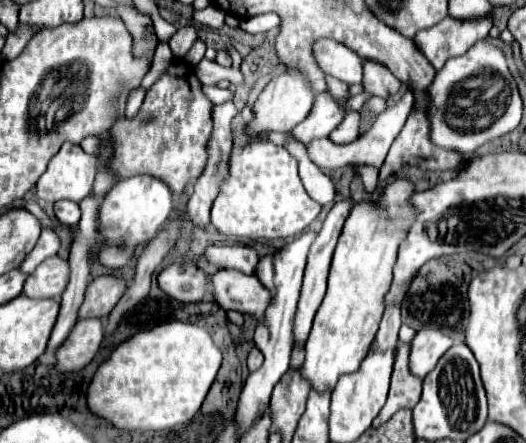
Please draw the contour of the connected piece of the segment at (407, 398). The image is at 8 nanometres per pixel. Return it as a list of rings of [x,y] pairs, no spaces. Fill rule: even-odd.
[[[401,343],[395,353],[395,363],[393,363],[393,375],[391,375],[391,389],[389,389],[389,399],[381,413],[375,417],[373,427],[383,425],[385,421],[391,419],[393,413],[405,407],[415,407],[415,403],[421,397],[421,381],[415,377],[409,369],[409,351],[411,345]]]

